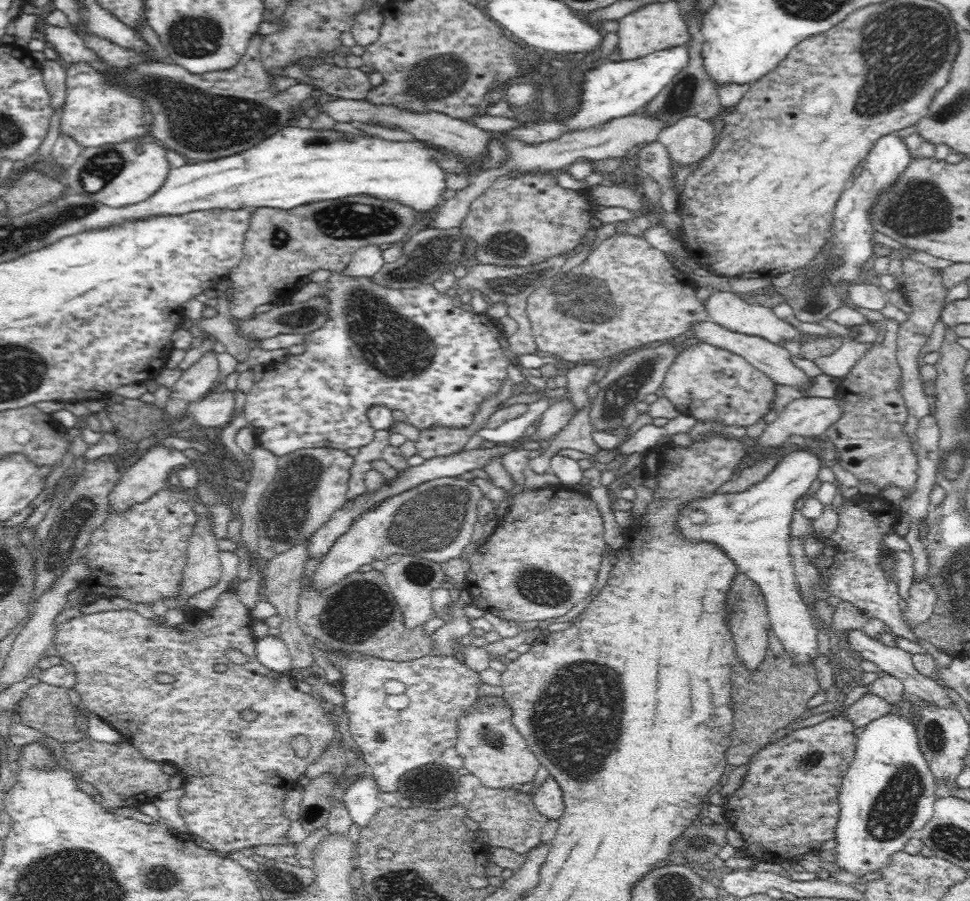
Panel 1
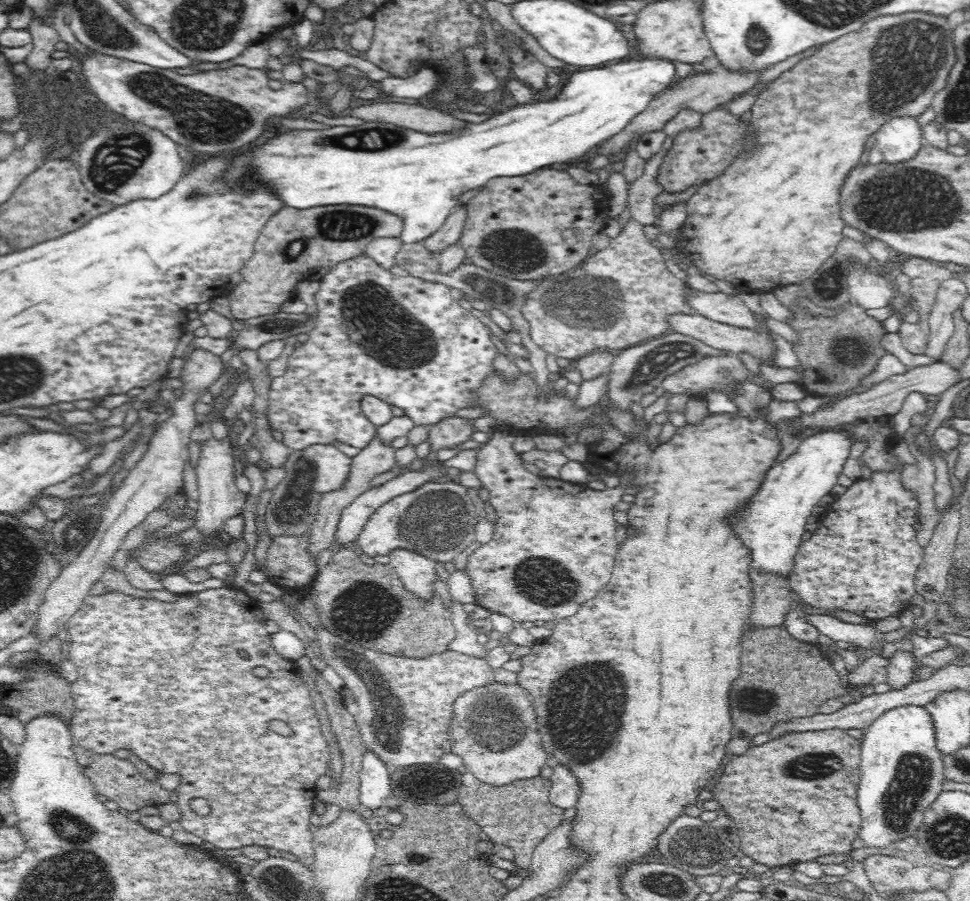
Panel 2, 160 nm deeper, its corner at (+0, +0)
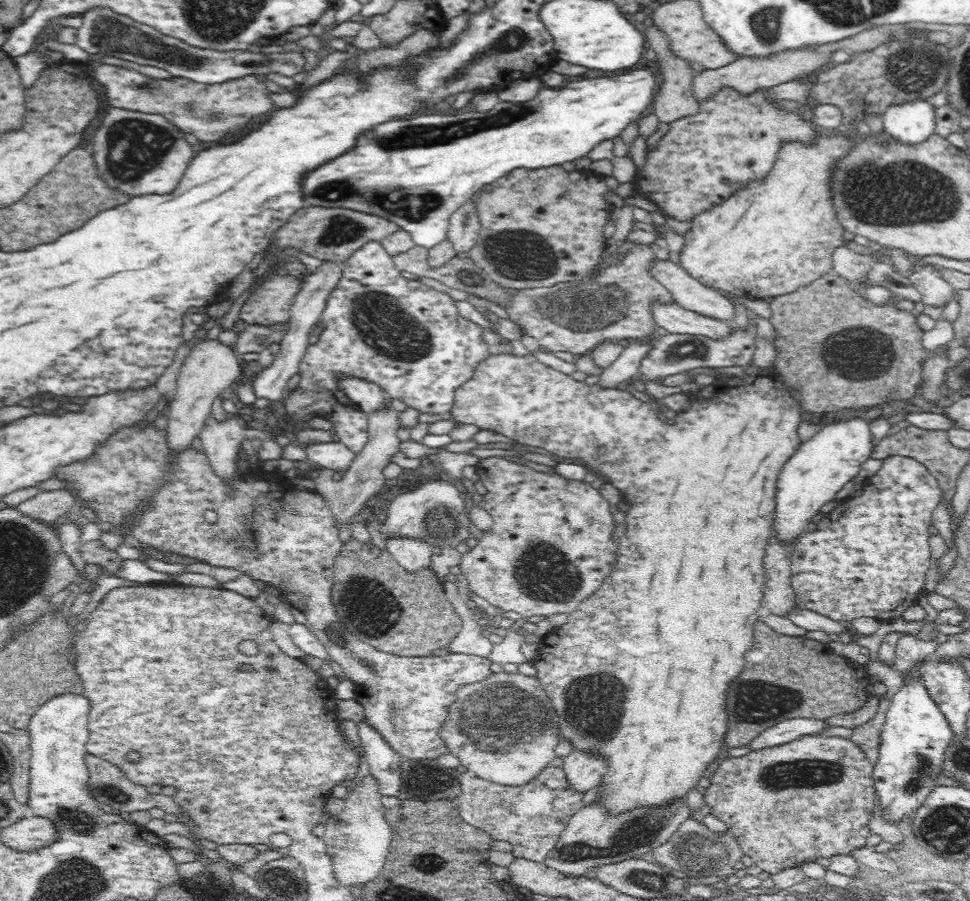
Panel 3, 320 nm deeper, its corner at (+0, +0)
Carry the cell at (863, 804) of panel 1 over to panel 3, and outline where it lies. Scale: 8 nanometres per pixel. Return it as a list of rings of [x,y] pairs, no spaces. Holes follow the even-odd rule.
[[[912,674],[893,694],[881,727],[878,756],[873,762],[871,777],[875,788],[879,817],[896,827],[902,820],[913,820],[918,808],[938,786],[946,748],[954,740],[943,712],[934,704],[920,676]]]

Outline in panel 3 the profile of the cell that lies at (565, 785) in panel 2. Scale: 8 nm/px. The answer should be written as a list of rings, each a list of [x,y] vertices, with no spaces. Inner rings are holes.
[[[574,750],[564,757],[561,769],[568,790],[580,796],[594,788],[604,772],[603,761],[597,756]]]

